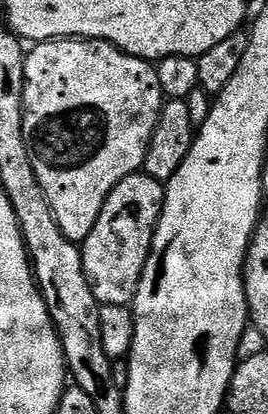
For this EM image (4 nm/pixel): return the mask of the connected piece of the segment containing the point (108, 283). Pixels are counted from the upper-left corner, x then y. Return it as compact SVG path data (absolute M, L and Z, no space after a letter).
M145 172L120 180L104 200L100 216L80 244L84 276L99 306L130 306L140 288L144 268L152 248L154 233L164 208L166 187Z

